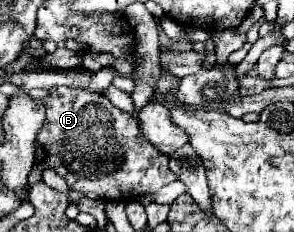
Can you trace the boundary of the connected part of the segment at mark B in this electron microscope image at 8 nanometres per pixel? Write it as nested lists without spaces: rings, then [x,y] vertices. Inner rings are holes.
[[[53,87],[51,91],[21,90],[31,95],[33,99],[41,99],[45,103],[47,117],[41,135],[37,135],[37,143],[45,151],[45,165],[57,171],[57,175],[61,175],[73,191],[83,195],[95,193],[105,201],[127,201],[131,197],[155,193],[163,185],[177,179],[177,175],[171,173],[169,169],[169,157],[157,151],[147,139],[143,139],[133,115],[127,115],[121,109],[113,107],[105,95],[83,91],[83,89],[71,89],[71,87]]]

